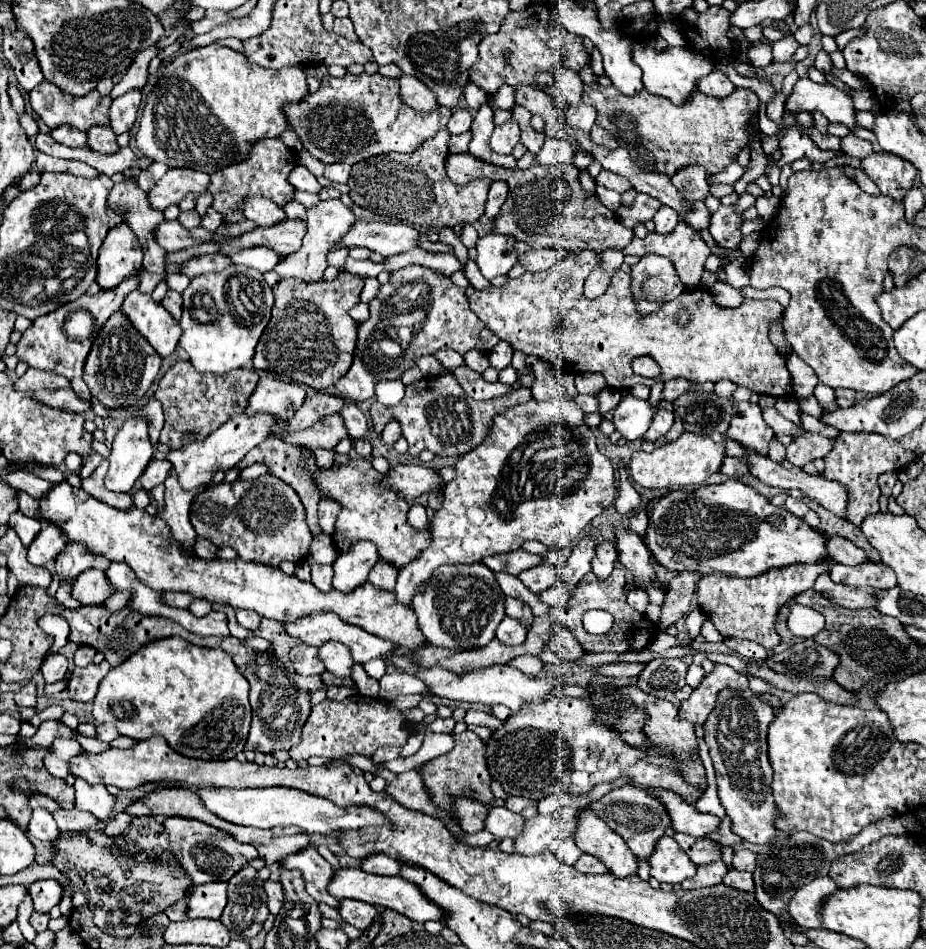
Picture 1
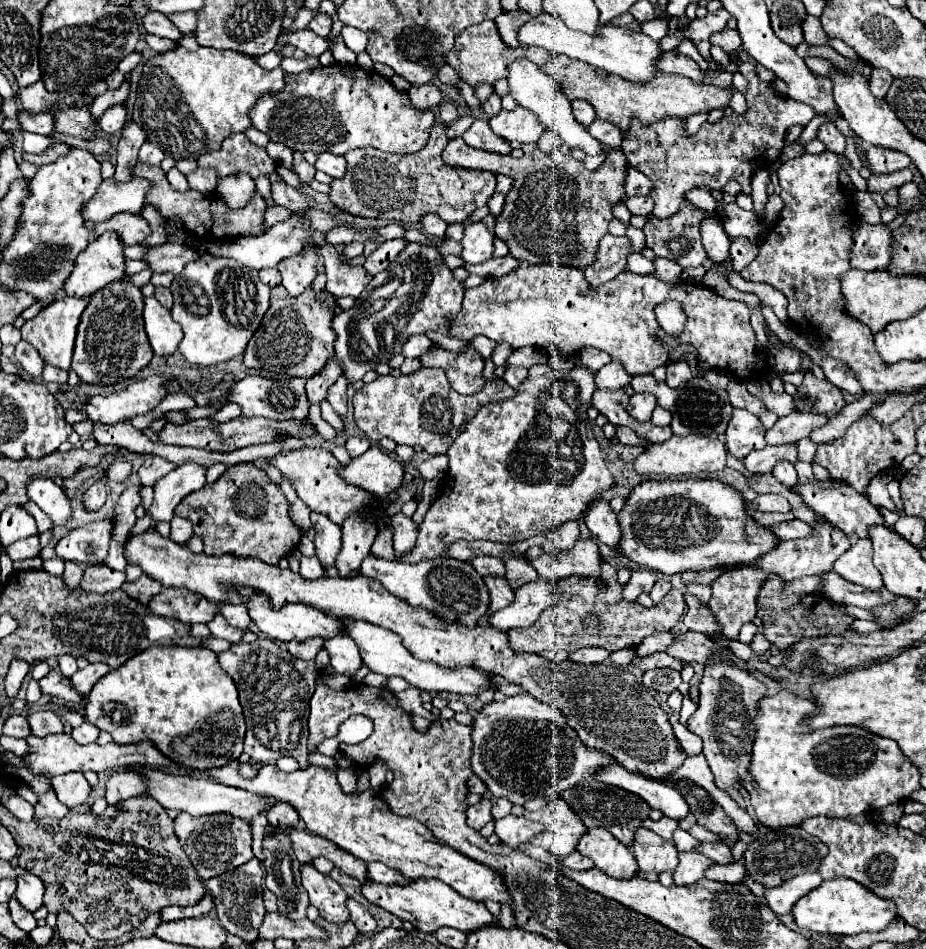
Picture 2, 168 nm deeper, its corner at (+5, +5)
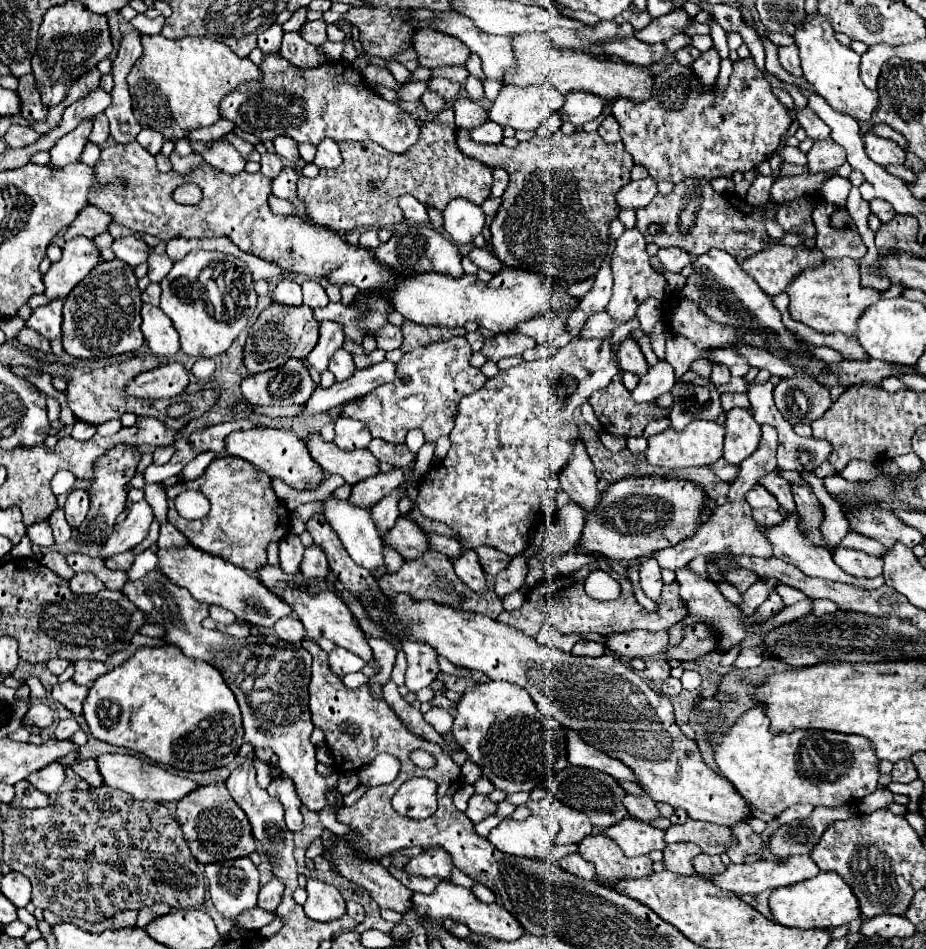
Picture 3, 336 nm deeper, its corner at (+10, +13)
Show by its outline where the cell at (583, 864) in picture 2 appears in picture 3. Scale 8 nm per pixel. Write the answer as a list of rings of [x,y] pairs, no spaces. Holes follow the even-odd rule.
[[[573,852],[573,854],[567,854],[559,860],[559,866],[565,868],[567,872],[571,874],[577,874],[581,878],[587,878],[587,880],[593,880],[595,878],[595,868],[593,864],[589,864],[587,860],[583,860],[583,856],[579,852]]]

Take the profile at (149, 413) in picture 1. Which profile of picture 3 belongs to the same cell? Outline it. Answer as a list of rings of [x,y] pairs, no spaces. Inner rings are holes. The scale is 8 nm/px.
[[[165,364],[135,376],[127,386],[125,394],[135,398],[173,398],[179,396],[189,384],[189,372],[183,364]]]

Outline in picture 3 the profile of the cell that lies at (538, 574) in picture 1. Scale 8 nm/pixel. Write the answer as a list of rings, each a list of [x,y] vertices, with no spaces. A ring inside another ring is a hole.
[[[479,546],[477,550],[477,556],[479,556],[479,562],[485,570],[487,576],[495,578],[501,570],[505,570],[511,562],[511,556],[507,556],[505,552],[499,552],[497,548],[489,548],[489,546]]]

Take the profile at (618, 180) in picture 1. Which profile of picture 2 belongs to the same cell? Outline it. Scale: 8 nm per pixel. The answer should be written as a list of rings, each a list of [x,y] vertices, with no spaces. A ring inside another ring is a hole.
[[[628,166],[624,190],[626,190],[626,196],[646,196],[650,192],[650,178],[646,178],[642,172]]]

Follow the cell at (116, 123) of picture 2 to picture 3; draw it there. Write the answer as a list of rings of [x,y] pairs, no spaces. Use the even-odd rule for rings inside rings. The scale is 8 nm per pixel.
[[[97,114],[93,120],[93,132],[89,136],[89,140],[97,146],[103,146],[103,142],[109,138],[109,120],[105,114]]]

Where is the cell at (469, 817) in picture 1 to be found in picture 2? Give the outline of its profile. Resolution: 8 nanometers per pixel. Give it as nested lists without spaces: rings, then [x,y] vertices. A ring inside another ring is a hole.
[[[480,800],[476,806],[470,806],[468,808],[468,826],[474,828],[474,830],[480,830],[486,822],[492,820],[492,814],[490,814],[490,800]]]

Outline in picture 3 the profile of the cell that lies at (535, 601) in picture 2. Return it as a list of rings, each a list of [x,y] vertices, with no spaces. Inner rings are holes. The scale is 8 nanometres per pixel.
[[[515,590],[515,592],[507,594],[507,596],[503,596],[501,602],[503,602],[503,608],[505,608],[507,612],[513,612],[513,610],[517,610],[517,608],[523,606],[523,602],[525,602],[525,594],[523,594],[521,590]]]

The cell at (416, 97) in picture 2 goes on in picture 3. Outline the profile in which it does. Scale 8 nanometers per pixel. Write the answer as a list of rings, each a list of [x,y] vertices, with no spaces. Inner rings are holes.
[[[431,78],[431,80],[427,82],[427,90],[437,92],[437,94],[443,96],[445,100],[453,100],[453,98],[459,94],[461,86],[459,86],[457,82],[447,80],[447,78]]]

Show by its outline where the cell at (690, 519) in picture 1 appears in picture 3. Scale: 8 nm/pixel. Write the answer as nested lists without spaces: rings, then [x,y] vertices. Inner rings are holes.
[[[629,476],[623,478],[607,488],[603,492],[601,504],[597,506],[597,512],[591,512],[585,516],[585,528],[581,536],[581,548],[589,552],[603,554],[611,560],[639,560],[647,558],[653,552],[659,552],[663,548],[671,548],[673,544],[679,544],[681,540],[691,538],[697,528],[703,524],[703,508],[705,508],[707,492],[689,480],[669,480],[659,476]]]

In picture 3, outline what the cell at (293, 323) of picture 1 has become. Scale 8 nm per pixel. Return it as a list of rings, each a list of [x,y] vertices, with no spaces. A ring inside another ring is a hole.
[[[271,302],[257,318],[257,322],[251,326],[247,342],[245,342],[245,366],[251,374],[265,372],[271,368],[277,368],[285,364],[289,358],[305,360],[309,352],[315,348],[319,340],[319,322],[313,318],[313,308],[301,304],[301,306],[287,306],[287,304],[275,304]]]

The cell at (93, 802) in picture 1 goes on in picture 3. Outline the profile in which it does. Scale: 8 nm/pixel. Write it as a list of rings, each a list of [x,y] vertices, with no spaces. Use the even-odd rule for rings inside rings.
[[[63,762],[49,764],[49,768],[43,768],[41,772],[35,772],[33,776],[29,776],[29,780],[31,780],[33,786],[39,788],[41,792],[53,794],[53,792],[57,792],[57,790],[65,784],[65,780],[67,780],[65,768],[67,768],[67,766],[65,766]]]

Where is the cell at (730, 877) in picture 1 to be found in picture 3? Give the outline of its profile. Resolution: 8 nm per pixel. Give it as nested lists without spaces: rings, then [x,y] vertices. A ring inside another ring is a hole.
[[[699,854],[693,858],[693,866],[697,874],[705,874],[705,876],[715,876],[715,874],[723,874],[725,866],[719,860],[719,856],[707,856],[707,854]]]

